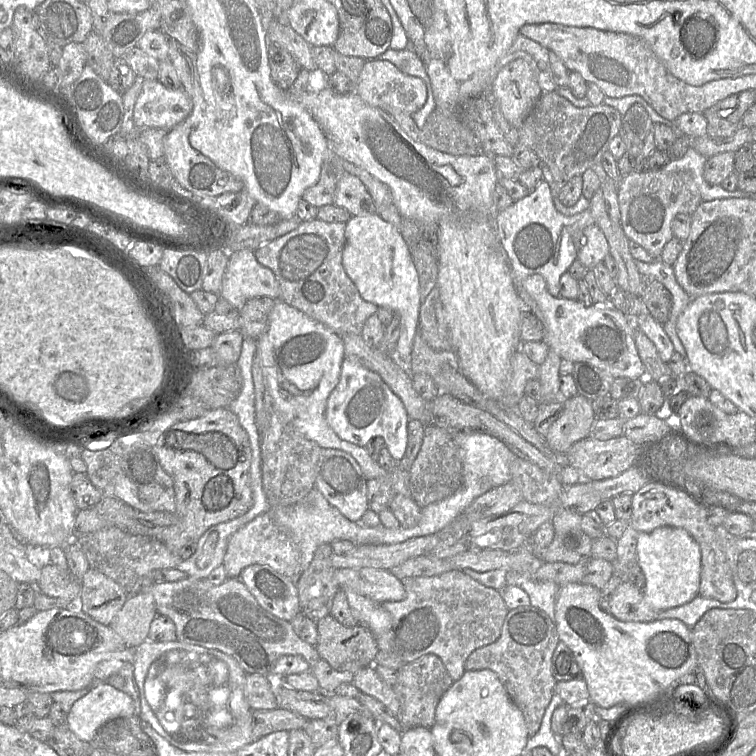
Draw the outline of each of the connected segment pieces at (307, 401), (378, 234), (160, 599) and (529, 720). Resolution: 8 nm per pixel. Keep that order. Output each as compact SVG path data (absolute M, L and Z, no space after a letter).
M274 299L267 327L256 340L256 354L261 361L273 410L284 422L321 448L339 449L349 453L357 461L367 480L389 475L370 457L365 447L341 439L326 421L327 400L339 382L344 360L341 336L284 301Z
M377 213L352 216L345 224L343 268L365 301L389 308L400 317L401 329L393 353L400 359L410 359L422 303L417 271L407 244L401 232Z
M189 578L175 582L153 583L149 592L154 597L158 615L165 615L174 622L177 640L224 652L234 658L246 674L272 678L277 660L284 655L300 656L311 668L320 659L316 647L298 637L290 622L279 619L263 609L240 578L228 578L218 586L205 579Z
M532 605L521 606L509 610L497 640L474 650L465 662L465 670L488 669L497 674L521 710L529 737L539 731L554 695L557 681L552 673L552 656L559 641L555 623L545 612Z

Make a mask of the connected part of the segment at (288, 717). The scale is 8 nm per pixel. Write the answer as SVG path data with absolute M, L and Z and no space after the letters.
M276 708L272 710L253 710L253 741L277 731L304 729L308 719L290 710Z

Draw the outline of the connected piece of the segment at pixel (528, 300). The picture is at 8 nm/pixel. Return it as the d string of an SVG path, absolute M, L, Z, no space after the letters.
M542 181L526 197L496 215L497 234L510 264L516 292L523 304L541 321L542 314L537 303L524 289L524 281L530 275L540 274L546 281L548 292L553 297L560 296L560 277L577 257L574 234L593 224L594 218L589 209L572 216L561 214L555 208L547 181Z

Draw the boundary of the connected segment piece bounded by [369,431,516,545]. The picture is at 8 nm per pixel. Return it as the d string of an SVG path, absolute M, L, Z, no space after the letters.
M452 431L452 437L459 448L463 464L463 481L460 488L451 496L422 508L421 519L414 527L399 526L392 531L376 530L376 536L369 540L370 545L397 544L437 533L461 515L477 497L511 480L510 463L516 455L501 440L479 431Z

